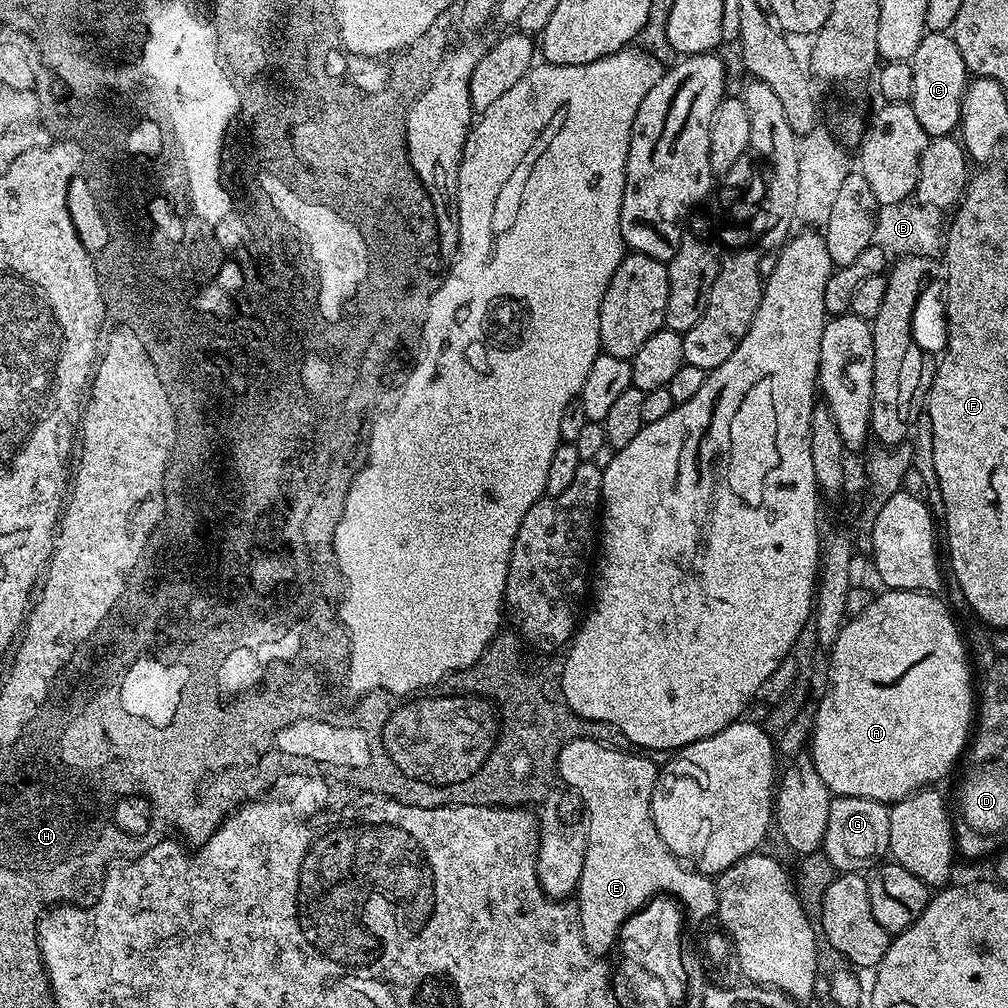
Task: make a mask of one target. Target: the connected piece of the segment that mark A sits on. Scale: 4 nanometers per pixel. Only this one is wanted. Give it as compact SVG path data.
M884 590L873 599L872 605L862 614L851 617L844 624L840 637L830 649L832 655L832 685L824 696L824 701L814 712L814 723L810 728L810 755L816 773L828 788L829 793L836 796L861 796L867 800L881 802L895 802L903 800L905 796L923 789L925 786L935 785L956 764L960 755L965 755L970 744L970 733L974 728L974 672L968 669L970 652L966 647L966 640L960 637L948 608L935 595L927 592L909 592L907 590Z

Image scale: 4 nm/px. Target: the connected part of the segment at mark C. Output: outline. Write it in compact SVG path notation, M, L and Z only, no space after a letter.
M928 32L922 38L922 42L918 42L918 50L914 50L910 63L914 74L914 90L910 103L914 114L918 114L918 122L922 122L922 130L926 130L932 138L955 133L960 127L964 89L970 83L970 73L966 62L962 62L962 54L958 50L956 41L948 32Z

